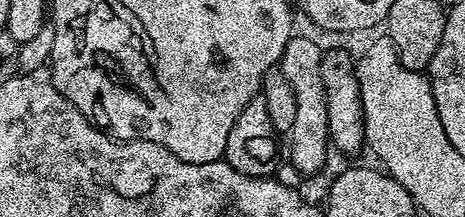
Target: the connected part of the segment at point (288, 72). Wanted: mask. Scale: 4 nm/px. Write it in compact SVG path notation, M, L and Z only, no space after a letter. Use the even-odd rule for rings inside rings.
M293 34L286 43L279 67L296 95L296 117L287 136L289 139L288 161L302 175L307 176L321 169L326 160L327 152L331 150L330 132L328 130L328 100L325 94L324 78L321 75L321 58L323 49L315 42Z

